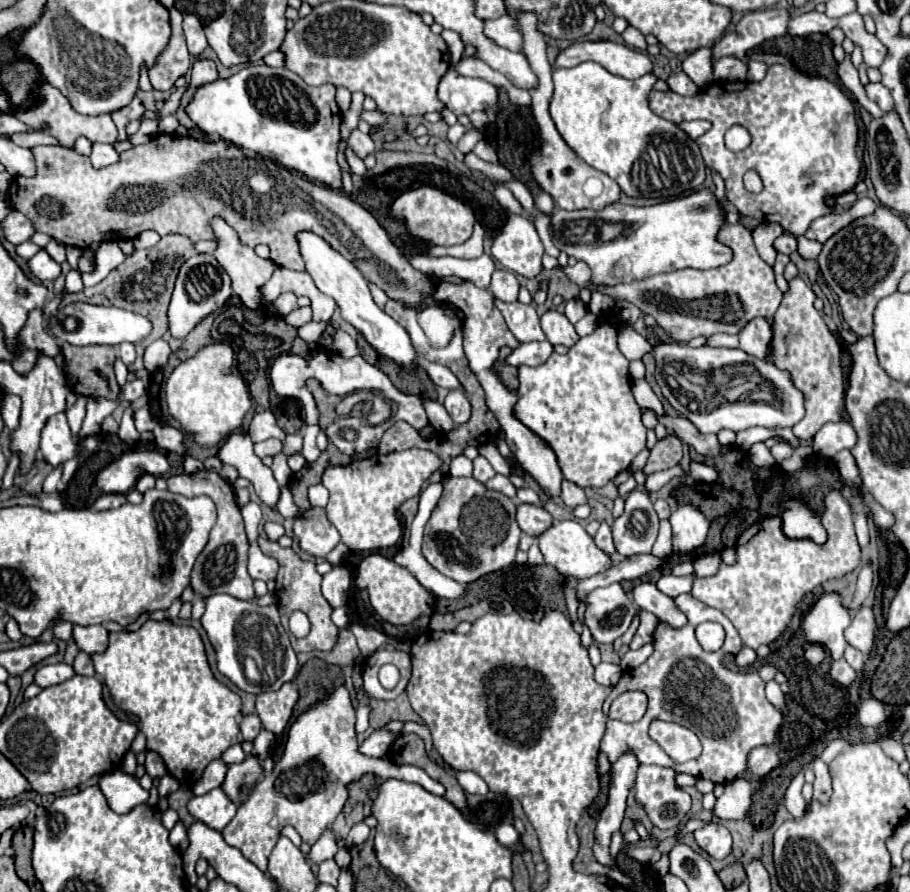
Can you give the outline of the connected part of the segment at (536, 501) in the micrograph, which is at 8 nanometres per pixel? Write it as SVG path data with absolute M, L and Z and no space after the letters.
M518 489L518 499L522 503L530 503L530 505L542 505L540 495L534 489Z

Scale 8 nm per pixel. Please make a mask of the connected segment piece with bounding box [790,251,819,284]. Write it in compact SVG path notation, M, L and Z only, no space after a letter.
M797 251L790 255L790 259L796 264L799 272L804 273L812 284L817 281L819 267L816 260L804 260Z

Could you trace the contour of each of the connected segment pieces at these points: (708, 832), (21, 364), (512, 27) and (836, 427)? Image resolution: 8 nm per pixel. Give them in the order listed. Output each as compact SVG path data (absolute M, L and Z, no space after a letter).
M710 823L698 831L694 831L696 843L714 859L726 859L732 849L732 835L720 823Z
M24 351L14 363L12 363L12 367L16 369L16 373L20 373L20 375L26 375L30 369L32 369L32 365L36 363L36 351Z
M502 15L498 19L490 19L484 23L484 35L498 43L500 47L506 47L510 51L522 49L522 33L518 29L518 21L514 17Z
M848 421L826 423L814 437L814 451L822 457L832 459L842 449L856 445L856 431Z

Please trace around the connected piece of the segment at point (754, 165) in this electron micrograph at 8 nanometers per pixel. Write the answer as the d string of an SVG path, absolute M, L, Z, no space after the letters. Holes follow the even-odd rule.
M770 65L766 71L766 77L758 83L714 81L708 87L700 89L694 97L682 97L672 91L652 91L648 95L648 105L652 113L676 125L692 119L706 119L712 123L712 129L696 139L702 151L702 157L706 165L724 179L728 201L742 215L752 217L760 223L780 223L784 229L792 231L794 235L804 235L814 219L830 213L830 205L826 205L830 197L848 193L858 183L862 163L856 155L858 123L856 123L854 103L840 87L836 87L834 83L822 77L808 77L796 71L794 67L786 67L786 65ZM732 125L742 125L752 135L752 143L740 153L728 151L724 145L724 133ZM748 169L754 169L762 179L764 189L758 195L744 189L742 177Z

